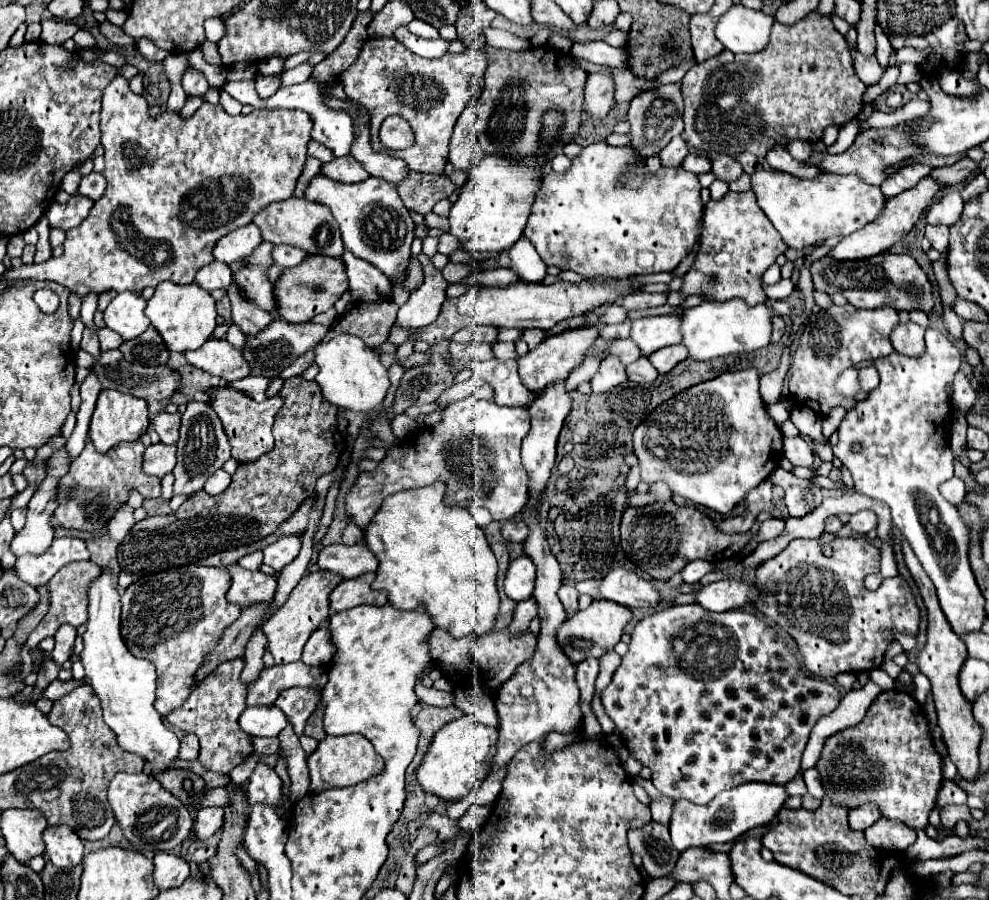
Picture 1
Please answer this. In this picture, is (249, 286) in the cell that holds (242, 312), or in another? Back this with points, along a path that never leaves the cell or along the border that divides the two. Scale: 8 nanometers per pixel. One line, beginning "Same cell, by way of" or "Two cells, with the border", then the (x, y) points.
Two cells, with the border (233, 284), (237, 285), (238, 293), (241, 293), (242, 297), (246, 298), (246, 301), (254, 302), (258, 309), (266, 310), (266, 313), (271, 314)

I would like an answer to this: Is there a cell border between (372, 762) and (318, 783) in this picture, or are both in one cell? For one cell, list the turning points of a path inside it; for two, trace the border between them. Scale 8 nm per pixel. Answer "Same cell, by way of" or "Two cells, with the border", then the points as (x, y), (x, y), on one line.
Same cell, by way of (321, 786)

